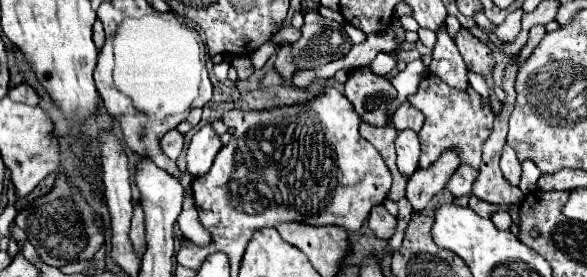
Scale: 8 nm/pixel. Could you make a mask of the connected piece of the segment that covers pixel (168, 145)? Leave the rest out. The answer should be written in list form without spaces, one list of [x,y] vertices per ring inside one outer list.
[[[170,130],[160,138],[160,148],[170,160],[178,158],[178,154],[182,152],[182,144],[184,144],[184,138],[178,130]]]

